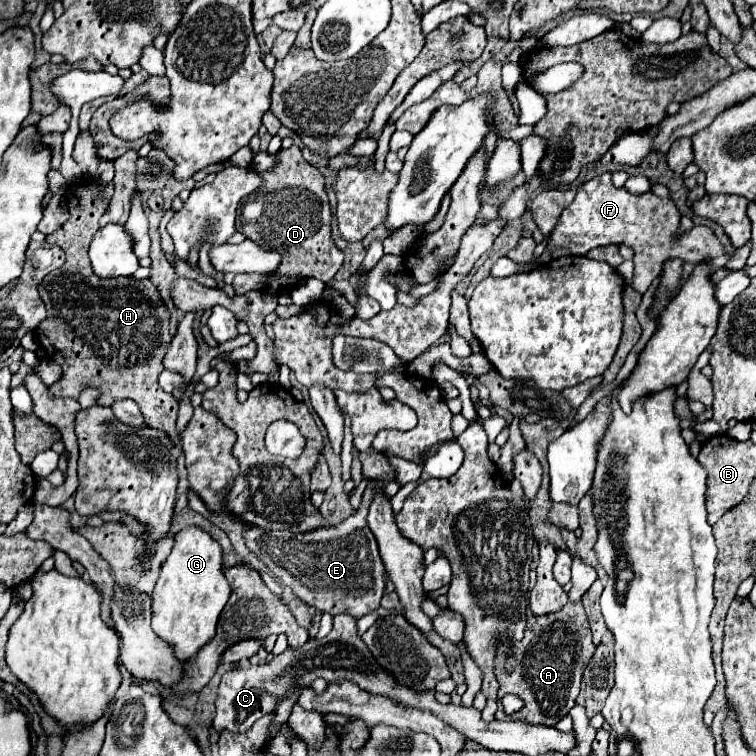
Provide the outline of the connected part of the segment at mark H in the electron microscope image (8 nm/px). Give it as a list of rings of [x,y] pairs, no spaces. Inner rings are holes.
[[[94,180],[88,184],[102,190],[102,194],[96,196],[84,182],[70,184],[64,194],[70,218],[60,230],[46,236],[46,242],[60,244],[66,252],[66,264],[50,272],[40,286],[48,318],[38,326],[36,338],[48,358],[62,368],[62,378],[48,386],[48,394],[52,398],[78,400],[84,388],[96,388],[100,392],[100,406],[110,406],[120,398],[132,398],[140,406],[148,426],[160,428],[176,440],[178,400],[158,384],[158,376],[164,370],[162,360],[172,342],[170,310],[150,280],[136,280],[132,276],[100,278],[94,274],[88,260],[88,244],[100,229],[99,220],[108,208],[112,184],[98,184]]]

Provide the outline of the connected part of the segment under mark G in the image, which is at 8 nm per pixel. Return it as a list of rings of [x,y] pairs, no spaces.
[[[186,526],[174,538],[174,546],[162,564],[154,588],[154,632],[174,646],[180,660],[190,660],[212,636],[222,608],[230,596],[230,586],[222,572],[222,546],[200,526]]]

